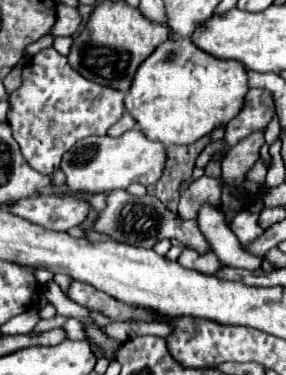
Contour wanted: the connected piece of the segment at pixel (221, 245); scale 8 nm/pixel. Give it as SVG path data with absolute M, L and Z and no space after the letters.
M202 206L198 214L198 224L204 230L204 236L210 238L210 244L214 248L214 254L220 258L222 264L234 266L234 268L248 268L248 270L260 270L262 268L262 256L254 256L238 244L238 238L224 222L224 212L220 208Z

